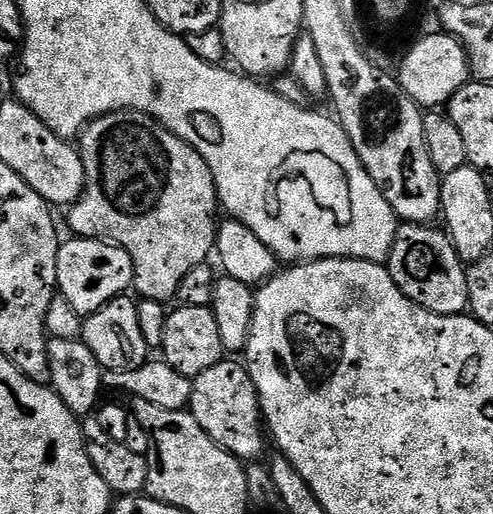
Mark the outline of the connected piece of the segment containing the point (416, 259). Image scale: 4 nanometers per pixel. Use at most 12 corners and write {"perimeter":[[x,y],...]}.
{"perimeter":[[402,224],[387,268],[417,305],[444,317],[469,304],[448,234]]}

